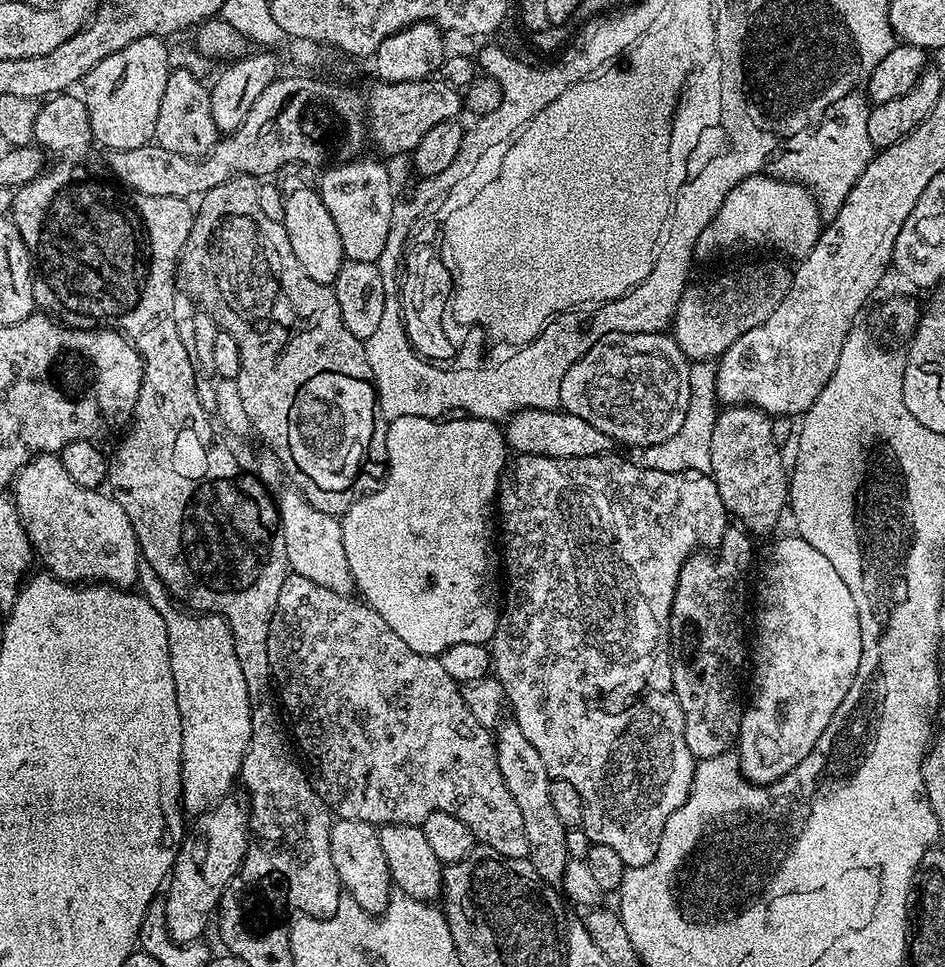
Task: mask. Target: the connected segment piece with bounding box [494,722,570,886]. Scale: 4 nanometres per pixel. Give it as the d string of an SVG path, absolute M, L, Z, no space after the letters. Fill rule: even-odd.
M514 722L501 723L494 739L498 770L506 782L506 790L510 790L510 798L514 798L514 806L522 810L522 826L526 826L528 843L527 859L531 860L534 870L538 870L540 879L545 884L559 885L563 881L564 871L570 859L568 853L570 832L558 819L558 813L550 803L550 786L553 777L548 775L546 762L542 762L538 750L530 746L526 734L522 734L522 730Z

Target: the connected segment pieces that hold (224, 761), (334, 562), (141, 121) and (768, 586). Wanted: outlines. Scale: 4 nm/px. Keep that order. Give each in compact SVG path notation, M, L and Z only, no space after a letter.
M149 564L140 565L138 588L147 596L150 606L154 606L158 614L162 614L162 622L166 622L170 670L176 683L178 710L182 714L182 807L185 813L203 814L231 793L228 791L231 790L232 783L237 783L240 767L252 737L254 700L248 697L248 680L244 677L244 668L240 665L239 654L236 653L237 637L224 617L215 614L193 614L178 606Z
M288 490L279 497L278 511L280 529L286 542L286 558L289 569L310 582L318 582L327 588L343 589L343 584L353 583L352 572L348 568L348 558L342 540L340 520L335 516L314 510L301 492Z
M149 34L130 42L122 50L110 54L82 81L82 99L88 108L92 139L101 149L121 152L149 143L156 135L158 106L162 106L162 90L166 82L168 48L161 37Z
M799 534L791 535L782 537L773 546L772 553L769 554L768 561L765 562L764 569L760 572L760 605L757 608L755 605L754 608L756 636L754 632L754 663L750 668L750 684L753 684L756 689L753 690L752 696L750 692L747 697L738 741L740 772L752 786L772 783L775 785L788 777L811 752L817 751L818 738L822 738L826 726L830 726L830 718L834 718L834 710L838 710L838 706L842 706L842 698L846 698L846 694L850 694L850 686L858 674L858 666L864 649L864 639L858 622L858 606L854 606L854 598L850 598L850 590L846 586L846 582L842 582L842 578L838 578L838 570L834 570L834 566L830 566L826 554L822 554L817 548L810 546L810 542L803 540Z

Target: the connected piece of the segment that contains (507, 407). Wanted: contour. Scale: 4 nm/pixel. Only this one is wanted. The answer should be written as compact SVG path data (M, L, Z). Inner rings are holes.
M416 266L411 269L410 274L405 278L407 288L386 288L387 306L392 314L385 314L380 323L380 328L374 330L374 334L370 334L370 338L366 341L368 357L370 358L370 370L372 371L372 379L376 382L376 399L383 411L386 413L389 421L397 420L403 416L427 416L429 418L440 418L445 414L452 414L455 408L461 408L461 413L467 414L469 417L478 420L490 420L493 422L500 421L499 419L511 417L512 413L519 412L521 408L560 408L560 395L562 394L562 378L566 378L566 370L570 370L570 366L574 366L574 362L578 362L578 358L582 358L582 354L588 349L593 349L594 346L602 344L610 335L615 335L617 332L622 333L652 333L664 332L672 323L672 315L676 312L679 300L676 298L676 276L654 276L654 274L664 274L664 268L655 268L656 272L650 270L650 274L640 285L632 288L626 295L620 296L618 299L614 296L607 296L603 299L598 299L597 302L593 299L576 300L576 304L564 304L564 308L556 308L556 312L548 312L541 324L537 325L535 335L532 335L524 341L515 341L510 345L509 354L505 360L500 360L497 364L488 364L490 352L487 347L480 352L455 352L452 353L452 338L448 338L446 332L446 318L448 316L459 316L460 307L458 306L458 285L459 275L454 270L448 272L436 272L440 270L429 270L424 266ZM407 310L412 311L412 320L408 320L403 324L398 317L392 316L396 314L404 314Z

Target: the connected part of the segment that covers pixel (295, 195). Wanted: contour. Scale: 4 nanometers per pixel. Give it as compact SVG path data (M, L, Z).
M315 187L302 190L295 190L286 196L284 202L284 229L290 238L290 246L294 246L294 255L298 257L298 262L302 262L302 270L314 278L314 282L335 285L340 269L346 263L342 238L338 232L338 226L334 224L334 218L330 216L330 210L326 208L326 202L322 202L319 191Z

